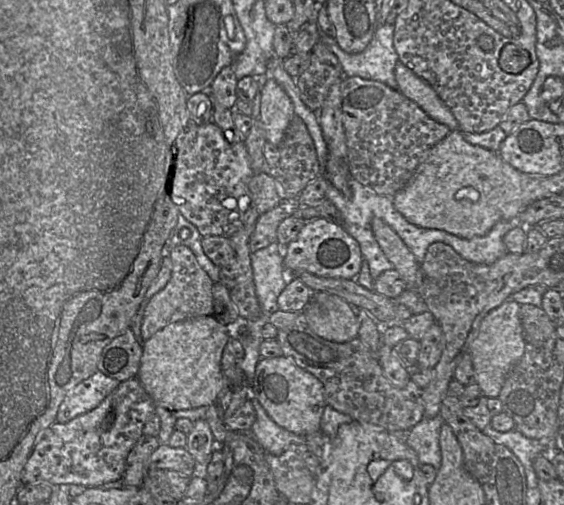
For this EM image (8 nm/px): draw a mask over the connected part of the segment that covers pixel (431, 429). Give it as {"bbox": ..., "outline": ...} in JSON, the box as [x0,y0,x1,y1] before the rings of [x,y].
{"bbox":[404,415,444,472],"outline":[[[441,415],[423,418],[404,434],[405,443],[417,454],[421,465],[432,465],[437,472],[442,463],[440,449],[440,430],[444,424]]]}

